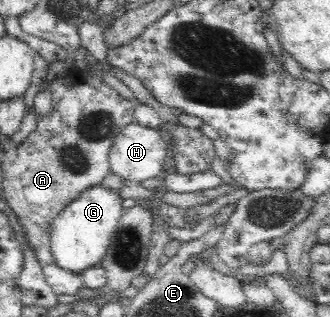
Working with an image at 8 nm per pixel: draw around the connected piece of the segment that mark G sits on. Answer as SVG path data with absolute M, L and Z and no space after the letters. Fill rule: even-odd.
M94 184L56 215L50 225L49 236L52 242L52 255L60 268L80 275L86 268L100 263L104 258L111 234L125 209L119 191L105 188L102 184Z

